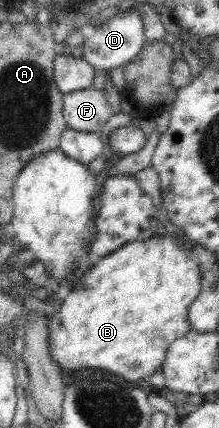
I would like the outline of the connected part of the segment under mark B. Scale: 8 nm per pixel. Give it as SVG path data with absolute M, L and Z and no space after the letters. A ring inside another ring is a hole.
M154 235L150 240L146 240L146 242L130 242L126 244L126 246L122 246L118 251L101 258L94 266L78 274L72 286L66 290L66 295L63 297L59 309L46 318L48 319L48 329L50 329L50 332L48 332L48 339L50 339L50 342L48 342L48 355L50 355L50 359L58 365L60 374L63 376L64 374L74 374L79 370L92 369L104 370L104 372L114 374L118 382L123 384L127 382L138 382L139 380L149 380L149 377L161 368L170 344L176 339L186 336L188 331L190 331L186 314L188 314L188 306L192 304L192 301L201 291L201 271L198 269L198 265L192 262L189 256L189 252L182 248L177 238L172 238L172 236L168 235Z

